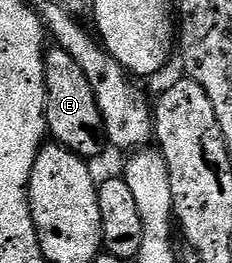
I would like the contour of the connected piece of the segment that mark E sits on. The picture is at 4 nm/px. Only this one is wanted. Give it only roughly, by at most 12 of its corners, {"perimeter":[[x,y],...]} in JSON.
{"perimeter":[[45,53],[52,142],[94,161],[109,147],[99,101],[71,53]]}

